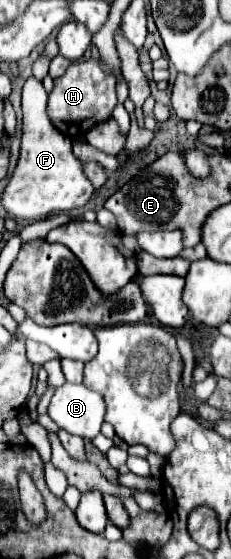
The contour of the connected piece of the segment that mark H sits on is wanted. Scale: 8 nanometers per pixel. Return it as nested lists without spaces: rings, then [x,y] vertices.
[[[89,59],[89,61],[77,61],[69,65],[67,73],[55,79],[47,109],[49,109],[49,119],[57,129],[61,129],[65,135],[75,135],[81,131],[81,125],[87,119],[91,119],[91,127],[95,123],[109,119],[115,105],[117,105],[115,77],[109,71],[105,71],[99,61]]]

